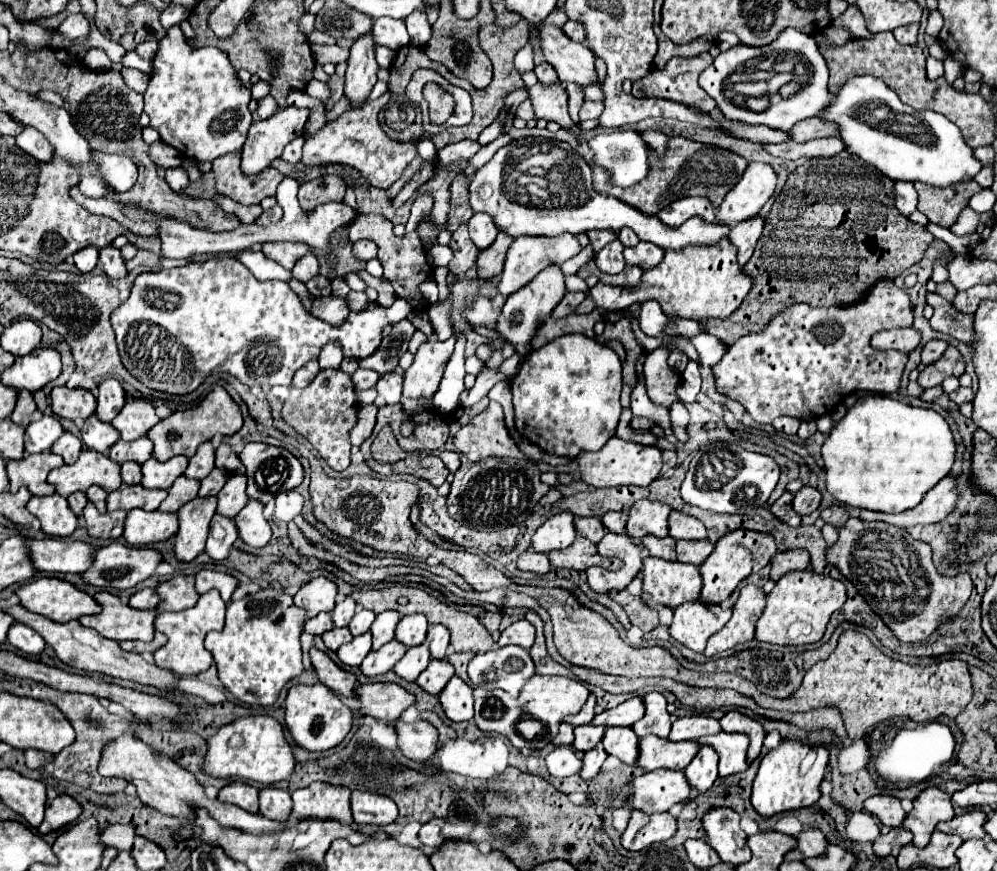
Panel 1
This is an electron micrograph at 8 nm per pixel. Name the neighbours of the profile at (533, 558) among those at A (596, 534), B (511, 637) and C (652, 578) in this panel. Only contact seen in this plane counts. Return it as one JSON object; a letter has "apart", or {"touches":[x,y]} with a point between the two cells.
{"A":"apart","B":"apart","C":"apart"}

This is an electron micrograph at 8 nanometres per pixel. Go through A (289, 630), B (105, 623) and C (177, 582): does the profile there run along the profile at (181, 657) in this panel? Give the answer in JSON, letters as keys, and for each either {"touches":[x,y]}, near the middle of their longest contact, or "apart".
{"A":{"touches":[213,630]},"B":{"touches":[154,621]},"C":{"touches":[180,610]}}

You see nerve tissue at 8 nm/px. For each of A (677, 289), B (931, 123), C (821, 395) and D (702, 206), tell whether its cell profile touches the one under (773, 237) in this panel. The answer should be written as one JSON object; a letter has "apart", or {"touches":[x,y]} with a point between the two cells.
{"A":{"touches":[740,303]},"B":{"touches":[871,165]},"C":{"touches":[810,306]},"D":"apart"}

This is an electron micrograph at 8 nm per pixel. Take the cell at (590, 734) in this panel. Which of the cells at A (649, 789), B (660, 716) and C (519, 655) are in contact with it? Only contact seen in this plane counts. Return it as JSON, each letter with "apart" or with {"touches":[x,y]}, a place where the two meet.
{"A":"apart","B":"apart","C":"apart"}

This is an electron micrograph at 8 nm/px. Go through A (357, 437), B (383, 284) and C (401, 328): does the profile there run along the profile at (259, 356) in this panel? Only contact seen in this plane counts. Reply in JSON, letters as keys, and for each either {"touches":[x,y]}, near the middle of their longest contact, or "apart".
{"A":"apart","B":{"touches":[386,306]},"C":{"touches":[373,352]}}

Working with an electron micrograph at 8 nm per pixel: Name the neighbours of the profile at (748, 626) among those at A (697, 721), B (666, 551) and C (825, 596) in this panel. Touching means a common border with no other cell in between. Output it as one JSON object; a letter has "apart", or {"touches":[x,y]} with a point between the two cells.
{"A":"apart","B":"apart","C":{"touches":[760,616]}}

